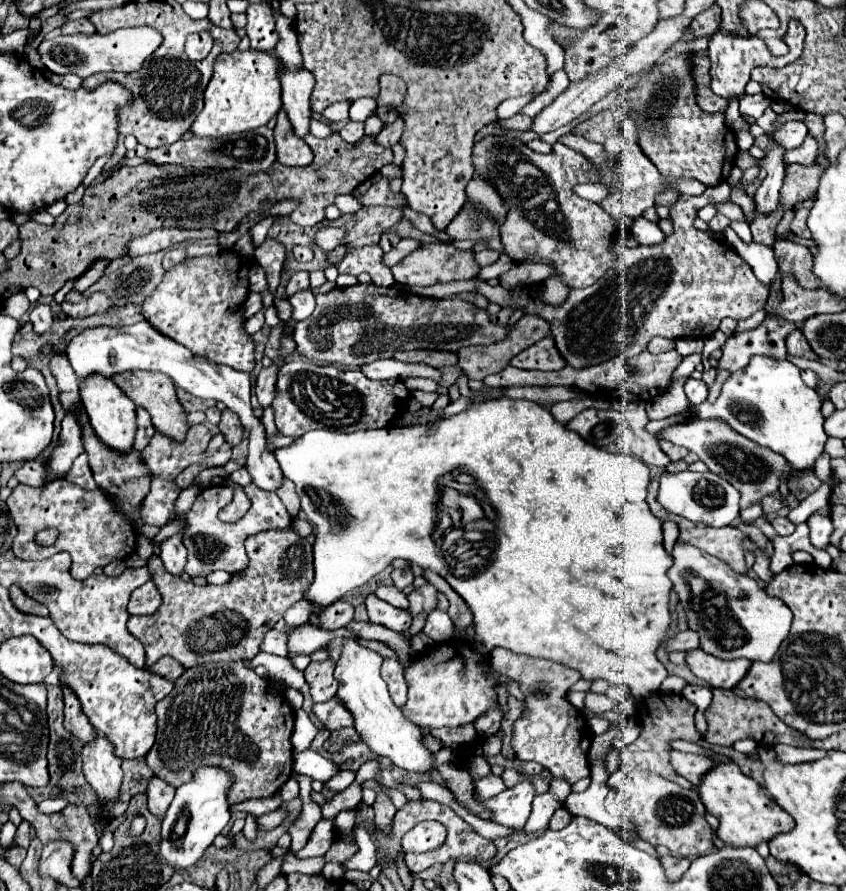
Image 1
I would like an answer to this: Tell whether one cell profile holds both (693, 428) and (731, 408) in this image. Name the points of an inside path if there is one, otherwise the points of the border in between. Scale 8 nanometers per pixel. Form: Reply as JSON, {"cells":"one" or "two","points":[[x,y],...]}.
{"cells":"two","points":[[657,437],[660,429],[670,427],[670,425],[675,425],[689,418],[719,420]]}

